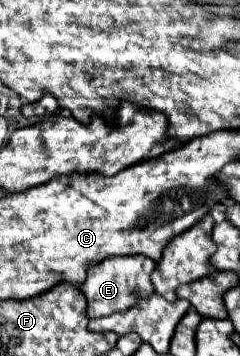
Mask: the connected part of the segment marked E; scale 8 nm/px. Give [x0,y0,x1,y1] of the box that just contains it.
[81,255,155,317]

